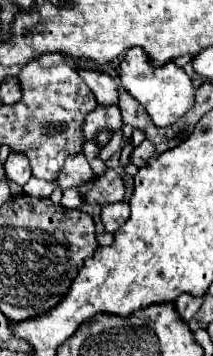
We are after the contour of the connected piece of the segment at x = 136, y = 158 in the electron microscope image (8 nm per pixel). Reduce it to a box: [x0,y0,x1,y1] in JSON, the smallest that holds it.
[131,140,155,168]

